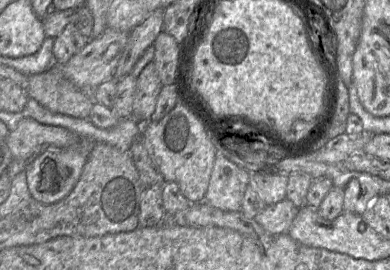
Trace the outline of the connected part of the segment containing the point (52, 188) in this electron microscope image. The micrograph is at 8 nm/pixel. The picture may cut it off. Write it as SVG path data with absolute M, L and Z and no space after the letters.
M90 145L59 148L45 146L26 165L25 173L31 196L39 202L53 204L64 199L77 184L90 154Z

